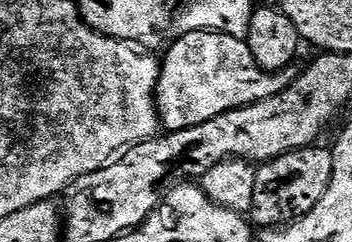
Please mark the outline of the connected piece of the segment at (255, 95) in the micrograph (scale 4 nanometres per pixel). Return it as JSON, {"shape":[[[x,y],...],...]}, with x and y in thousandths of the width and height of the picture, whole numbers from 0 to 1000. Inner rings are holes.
{"shape":[[[528,132],[503,145],[489,186],[474,186],[477,219],[460,231],[455,318],[443,360],[443,467],[455,475],[455,508],[466,545],[528,537],[540,521],[563,521],[574,504],[597,504],[597,488],[619,488],[619,471],[642,471],[668,446],[710,438],[722,421],[744,421],[744,405],[767,405],[830,343],[827,293],[759,298],[722,256],[722,223],[710,223],[702,161],[679,165],[653,140],[628,132]]]}

